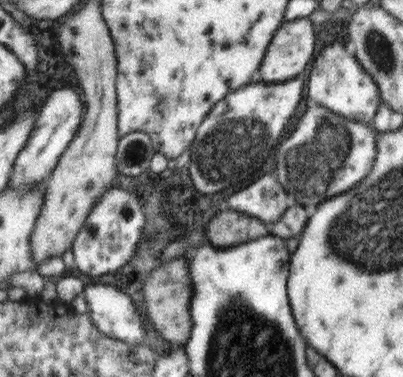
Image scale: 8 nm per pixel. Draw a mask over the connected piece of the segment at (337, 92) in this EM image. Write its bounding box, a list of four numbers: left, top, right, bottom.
[306,42,378,124]

